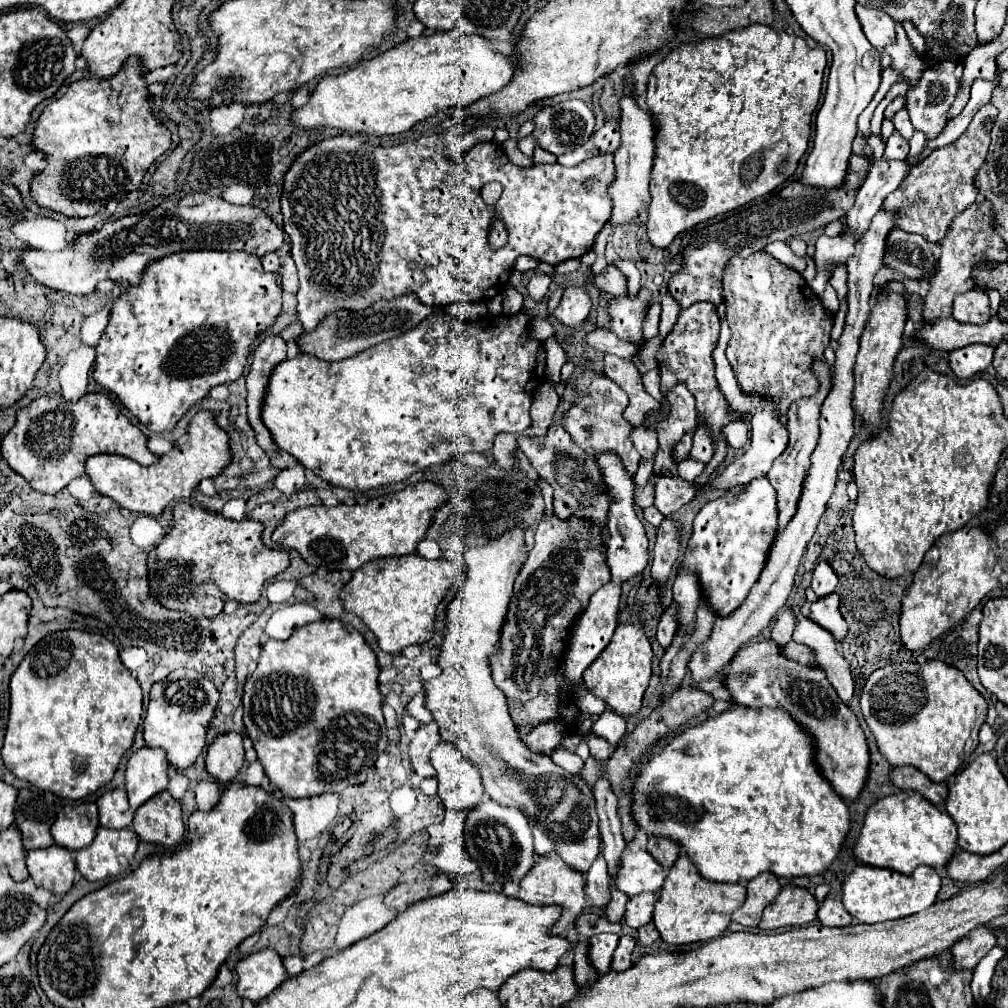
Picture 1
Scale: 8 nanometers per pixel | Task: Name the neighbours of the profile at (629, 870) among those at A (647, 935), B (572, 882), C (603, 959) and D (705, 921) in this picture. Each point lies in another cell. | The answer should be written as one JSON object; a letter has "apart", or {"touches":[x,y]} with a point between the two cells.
{"A":"apart","B":"apart","C":"apart","D":{"touches":[664,880]}}

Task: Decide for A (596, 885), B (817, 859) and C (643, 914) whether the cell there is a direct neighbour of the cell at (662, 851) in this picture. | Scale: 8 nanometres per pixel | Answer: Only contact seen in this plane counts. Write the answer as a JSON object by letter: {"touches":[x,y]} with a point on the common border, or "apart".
{"A":"apart","B":{"touches":[668,839]},"C":"apart"}

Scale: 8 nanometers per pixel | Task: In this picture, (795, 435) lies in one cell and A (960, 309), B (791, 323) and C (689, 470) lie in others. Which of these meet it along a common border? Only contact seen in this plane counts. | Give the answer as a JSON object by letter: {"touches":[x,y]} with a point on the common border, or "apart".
{"A":"apart","B":{"touches":[809,395]},"C":"apart"}

